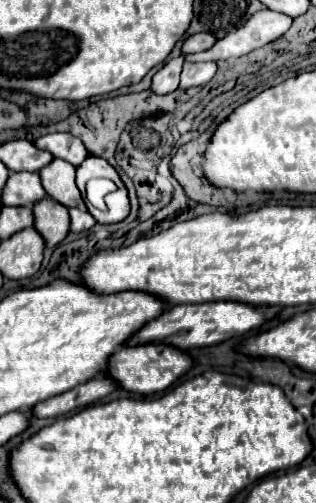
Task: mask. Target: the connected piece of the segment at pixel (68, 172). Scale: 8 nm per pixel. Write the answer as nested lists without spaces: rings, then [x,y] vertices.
[[[52,159],[48,163],[48,167],[42,167],[38,171],[38,175],[42,179],[42,187],[54,201],[58,201],[66,207],[86,209],[86,203],[74,183],[74,173],[76,173],[76,167],[62,159]]]

